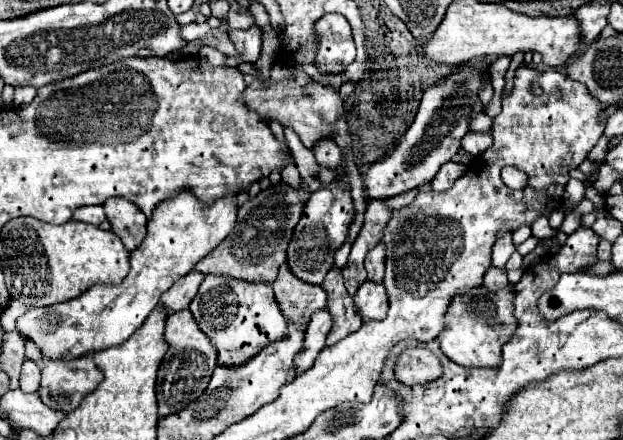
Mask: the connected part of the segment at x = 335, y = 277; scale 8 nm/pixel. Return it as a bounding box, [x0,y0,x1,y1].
[321,268,361,346]

